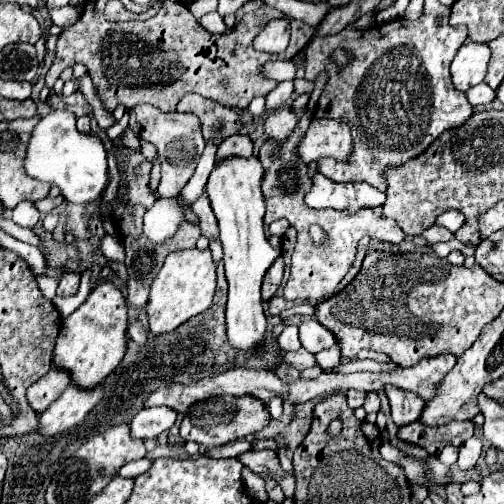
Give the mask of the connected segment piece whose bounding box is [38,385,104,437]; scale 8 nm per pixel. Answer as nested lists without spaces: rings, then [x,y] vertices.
[[[68,387],[38,419],[38,433],[44,437],[52,437],[70,427],[76,427],[84,417],[92,411],[94,405],[104,395],[104,387],[94,387],[90,391],[82,391],[78,387]]]

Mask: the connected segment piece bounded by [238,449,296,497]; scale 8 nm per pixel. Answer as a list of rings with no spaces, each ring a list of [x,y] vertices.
[[[260,449],[260,451],[246,451],[242,455],[238,455],[240,463],[244,467],[248,467],[252,473],[258,473],[258,475],[268,475],[272,477],[284,491],[286,497],[292,497],[294,495],[294,475],[288,475],[282,467],[280,467],[280,461],[278,461],[278,455],[276,451],[272,449]]]

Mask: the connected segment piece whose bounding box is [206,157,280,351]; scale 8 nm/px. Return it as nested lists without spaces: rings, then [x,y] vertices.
[[[230,157],[214,167],[206,183],[206,191],[218,219],[220,241],[224,247],[224,267],[228,279],[228,305],[226,305],[226,329],[230,345],[240,351],[254,351],[266,337],[266,315],[260,299],[262,277],[268,267],[280,257],[280,251],[274,249],[264,235],[264,195],[262,193],[264,169],[258,157],[242,159]]]

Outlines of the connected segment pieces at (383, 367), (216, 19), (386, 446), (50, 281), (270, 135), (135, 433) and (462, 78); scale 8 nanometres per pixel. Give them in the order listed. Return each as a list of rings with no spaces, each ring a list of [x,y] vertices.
[[[352,359],[352,361],[346,361],[346,363],[336,365],[334,369],[324,369],[324,371],[326,371],[326,373],[354,373],[354,371],[392,371],[392,369],[398,369],[398,365]]]
[[[208,13],[208,15],[200,17],[198,23],[204,25],[204,29],[210,31],[210,33],[218,33],[218,35],[222,35],[222,33],[228,31],[228,27],[224,25],[224,21],[222,21],[222,17],[220,17],[218,13]]]
[[[384,441],[384,443],[380,445],[380,455],[382,455],[384,459],[388,459],[388,461],[394,461],[394,463],[398,463],[400,459],[404,459],[404,455],[402,455],[396,447],[392,447],[388,441]]]
[[[38,275],[36,281],[38,281],[40,291],[42,291],[48,299],[54,299],[56,287],[58,287],[58,279],[56,279],[56,277],[46,277],[46,275]]]
[[[276,109],[270,111],[264,121],[264,135],[276,147],[280,147],[288,139],[288,135],[292,135],[296,125],[298,125],[298,117],[292,109]]]
[[[146,407],[134,415],[130,421],[132,439],[156,439],[160,433],[168,431],[176,421],[176,411],[170,407]]]
[[[464,43],[450,65],[454,87],[458,91],[468,91],[472,85],[482,83],[486,77],[488,59],[490,49],[486,43]]]

